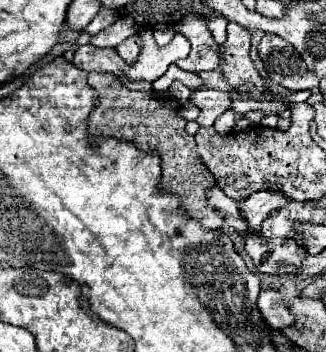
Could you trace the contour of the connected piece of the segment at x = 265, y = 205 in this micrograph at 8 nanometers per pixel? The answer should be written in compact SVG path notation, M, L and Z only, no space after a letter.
M270 191L252 193L246 201L240 203L240 213L248 223L248 233L256 233L258 225L262 225L262 221L270 217L274 209L280 209L288 201L290 199L282 197L280 193L270 193Z

